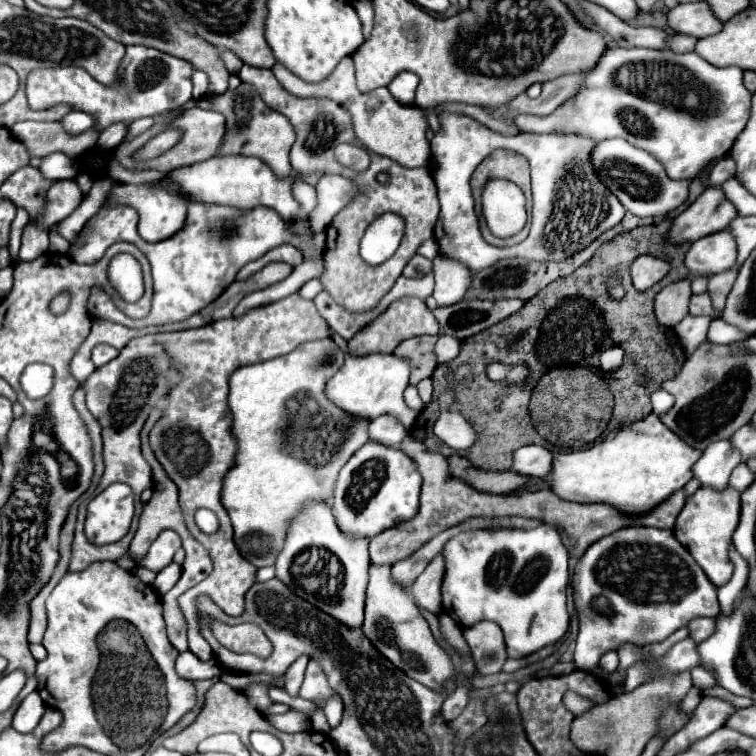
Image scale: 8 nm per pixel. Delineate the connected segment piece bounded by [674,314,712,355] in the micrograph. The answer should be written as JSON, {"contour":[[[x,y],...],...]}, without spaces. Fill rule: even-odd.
{"contour":[[[688,314],[680,323],[674,325],[674,331],[682,339],[682,347],[686,355],[692,355],[696,347],[706,341],[710,321],[712,321],[710,317],[692,317],[691,314]]]}

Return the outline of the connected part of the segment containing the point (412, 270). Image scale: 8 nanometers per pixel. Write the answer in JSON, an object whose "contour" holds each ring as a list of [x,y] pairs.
{"contour":[[[414,255],[414,257],[408,261],[408,265],[404,267],[404,277],[414,277],[414,279],[418,279],[418,277],[428,275],[430,271],[432,271],[432,261],[426,259],[426,257],[422,257],[422,255]]]}

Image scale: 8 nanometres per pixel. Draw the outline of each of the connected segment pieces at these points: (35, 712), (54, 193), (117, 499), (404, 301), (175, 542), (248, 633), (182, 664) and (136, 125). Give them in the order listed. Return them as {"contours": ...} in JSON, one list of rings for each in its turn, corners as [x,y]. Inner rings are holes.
{"contours":[[[[38,691],[30,693],[22,701],[22,705],[18,707],[18,711],[14,715],[14,721],[12,721],[12,727],[20,733],[30,733],[40,723],[46,709],[48,709],[48,705],[42,701],[40,693]]],[[[66,179],[66,181],[56,181],[46,195],[46,211],[42,217],[42,223],[46,227],[62,221],[64,217],[68,217],[80,203],[82,203],[84,195],[80,191],[78,195],[78,185],[74,183],[74,179]]],[[[126,483],[106,487],[98,497],[88,503],[84,531],[94,545],[114,543],[122,539],[134,516],[134,495]]],[[[402,297],[402,299],[394,301],[386,311],[382,311],[372,323],[368,323],[364,329],[360,329],[348,341],[348,348],[352,355],[368,355],[368,353],[378,353],[378,351],[392,353],[400,341],[410,339],[410,337],[420,337],[420,335],[438,335],[438,321],[422,299]]],[[[174,531],[160,533],[160,537],[152,543],[150,551],[142,557],[140,567],[146,567],[150,571],[162,571],[168,563],[172,563],[172,555],[180,549],[180,537]]],[[[214,623],[212,633],[226,649],[234,653],[252,653],[256,657],[266,659],[273,649],[264,631],[254,623],[242,623],[234,627],[224,623]]],[[[184,651],[176,659],[176,673],[180,677],[184,677],[184,679],[190,679],[190,681],[196,681],[196,679],[212,679],[212,677],[218,677],[222,673],[222,667],[214,659],[202,661],[194,653]]],[[[144,117],[144,119],[136,119],[134,123],[132,123],[132,129],[130,129],[130,133],[128,133],[128,137],[126,139],[132,139],[134,135],[140,135],[144,129],[148,129],[150,125],[154,123],[154,119],[152,117]]]]}

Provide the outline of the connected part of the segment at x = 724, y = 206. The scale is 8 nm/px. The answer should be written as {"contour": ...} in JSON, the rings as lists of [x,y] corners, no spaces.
{"contour":[[[706,187],[704,193],[674,219],[668,241],[692,243],[700,237],[726,229],[736,215],[736,207],[724,197],[720,187]]]}

